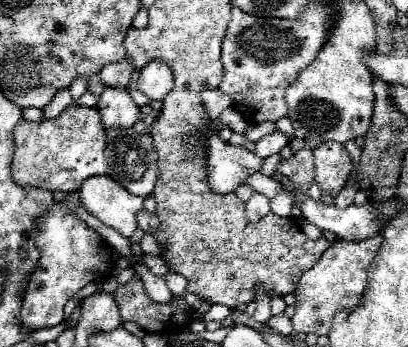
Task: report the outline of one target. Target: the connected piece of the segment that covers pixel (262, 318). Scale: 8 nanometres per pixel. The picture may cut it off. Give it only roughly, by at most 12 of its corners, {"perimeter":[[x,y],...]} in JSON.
{"perimeter":[[259,286],[255,292],[257,310],[253,320],[265,324],[271,316],[269,296]]}

